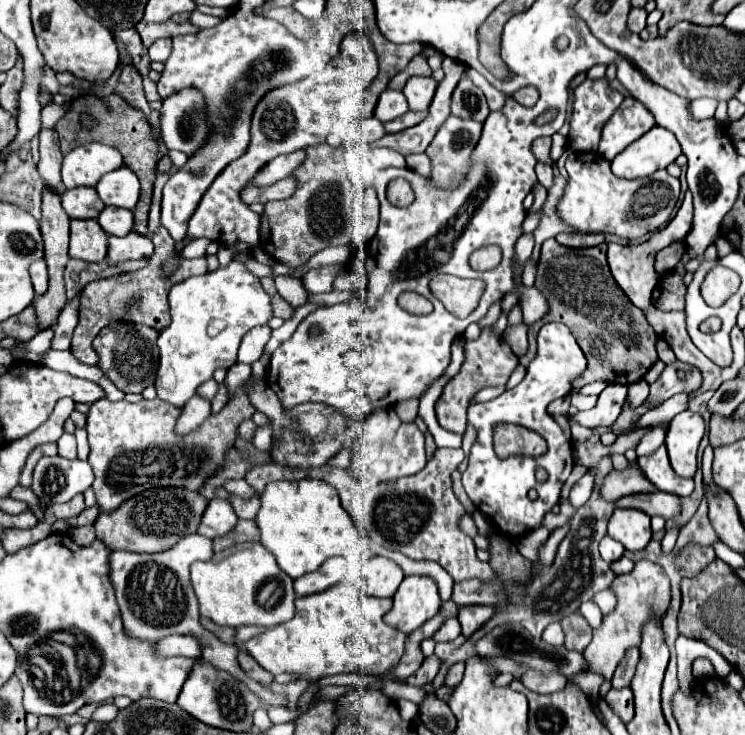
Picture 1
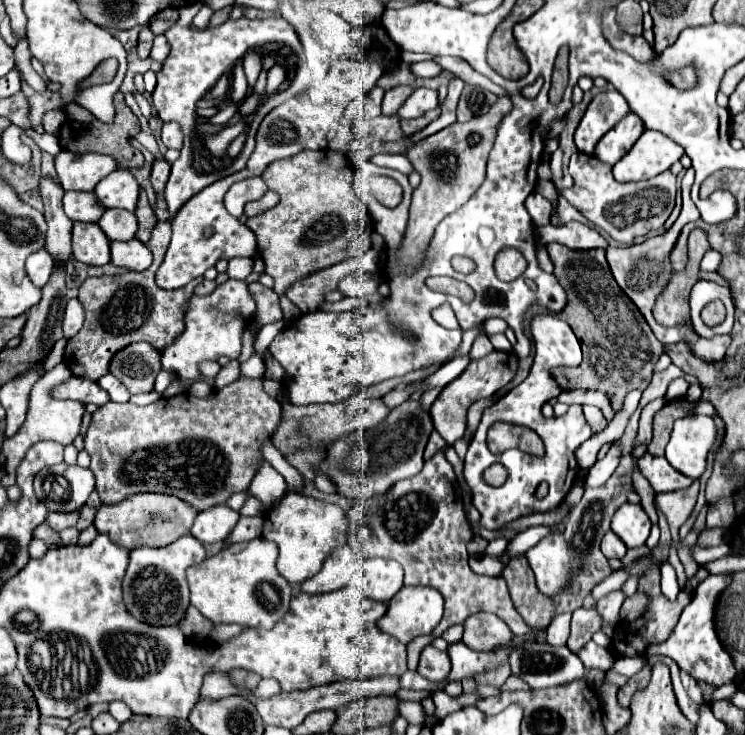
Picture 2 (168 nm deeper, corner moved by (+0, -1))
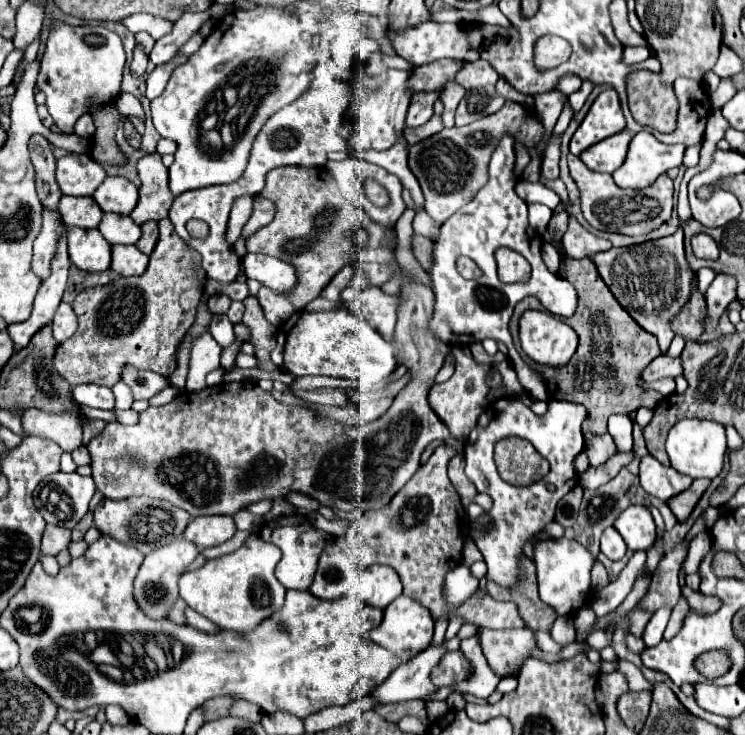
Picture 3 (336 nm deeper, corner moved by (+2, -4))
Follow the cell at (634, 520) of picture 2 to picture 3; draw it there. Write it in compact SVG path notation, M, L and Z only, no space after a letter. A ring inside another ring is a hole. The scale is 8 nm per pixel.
M630 505L614 523L630 551L646 551L656 541L656 525L652 513L644 505Z

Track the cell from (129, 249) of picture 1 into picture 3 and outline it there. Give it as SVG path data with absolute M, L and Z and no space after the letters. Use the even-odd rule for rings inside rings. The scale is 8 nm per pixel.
M114 245L110 267L122 277L142 275L148 267L148 257L140 253L134 245Z

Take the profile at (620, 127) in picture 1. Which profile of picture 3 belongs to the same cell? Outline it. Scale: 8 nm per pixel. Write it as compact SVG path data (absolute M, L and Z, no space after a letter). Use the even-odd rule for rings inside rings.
M628 129L592 145L590 149L586 149L580 159L592 169L592 171L600 171L600 173L614 173L626 159L626 151L628 151L628 143L632 139L632 133Z

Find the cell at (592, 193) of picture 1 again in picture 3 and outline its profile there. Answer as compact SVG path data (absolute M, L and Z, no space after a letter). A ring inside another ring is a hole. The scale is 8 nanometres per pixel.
M568 155L568 167L570 167L572 179L576 181L582 193L580 199L582 199L584 217L592 227L600 231L610 231L610 233L622 233L622 235L644 235L658 229L662 223L670 219L674 187L668 175L660 175L650 187L644 187L644 189L620 189L614 183L612 175L590 171L574 155Z

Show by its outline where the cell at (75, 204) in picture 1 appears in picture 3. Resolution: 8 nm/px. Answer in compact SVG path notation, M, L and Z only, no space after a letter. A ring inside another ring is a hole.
M62 197L58 211L66 225L70 227L82 227L82 229L94 229L98 227L102 219L102 209L92 197Z

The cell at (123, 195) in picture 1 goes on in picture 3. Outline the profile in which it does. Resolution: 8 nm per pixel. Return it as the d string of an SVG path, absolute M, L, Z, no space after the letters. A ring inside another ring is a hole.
M106 177L94 199L104 213L130 215L138 203L138 187L124 177Z

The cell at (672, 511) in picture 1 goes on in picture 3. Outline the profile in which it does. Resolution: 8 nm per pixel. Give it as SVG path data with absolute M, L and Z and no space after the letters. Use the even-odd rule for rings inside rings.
M696 479L688 491L684 491L684 493L680 493L680 495L676 495L668 501L668 505L670 505L670 509L672 509L672 513L676 515L678 521L688 519L688 515L692 513L692 509L696 507L700 497L708 489L708 485L710 485L708 479Z

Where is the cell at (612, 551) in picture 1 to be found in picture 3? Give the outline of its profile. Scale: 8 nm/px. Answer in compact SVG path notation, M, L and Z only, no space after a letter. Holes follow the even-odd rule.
M608 527L608 529L604 531L604 535L602 535L602 539L600 539L600 551L602 551L608 559L612 559L612 561L624 557L624 553L626 553L626 543L624 543L624 539L620 537L620 533L618 533L614 527Z

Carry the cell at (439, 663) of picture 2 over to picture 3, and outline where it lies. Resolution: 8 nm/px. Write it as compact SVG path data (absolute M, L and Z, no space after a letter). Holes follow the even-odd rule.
M450 651L442 657L442 661L436 665L436 669L432 669L430 679L436 687L448 687L448 685L454 685L458 681L468 679L470 673L472 673L472 665L464 657L464 653Z

